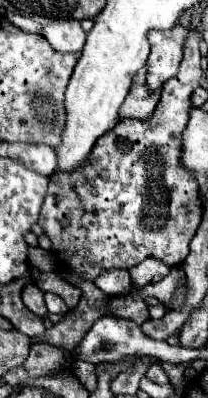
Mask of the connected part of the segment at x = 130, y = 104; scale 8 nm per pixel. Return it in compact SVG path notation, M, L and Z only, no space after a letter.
M143 67L133 77L131 91L121 105L119 117L121 119L147 119L155 111L159 97L161 97L161 89L149 91L149 87L147 87L147 67Z

